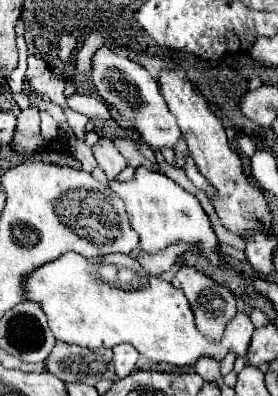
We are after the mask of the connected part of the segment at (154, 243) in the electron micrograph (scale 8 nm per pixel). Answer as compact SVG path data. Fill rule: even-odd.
M141 165L135 169L131 181L111 183L111 189L123 199L131 227L139 233L141 237L139 245L145 253L159 253L173 243L185 243L191 249L199 251L211 265L221 267L225 263L219 251L219 239L201 203L191 193L187 193L181 185L171 181L165 173L151 171Z

